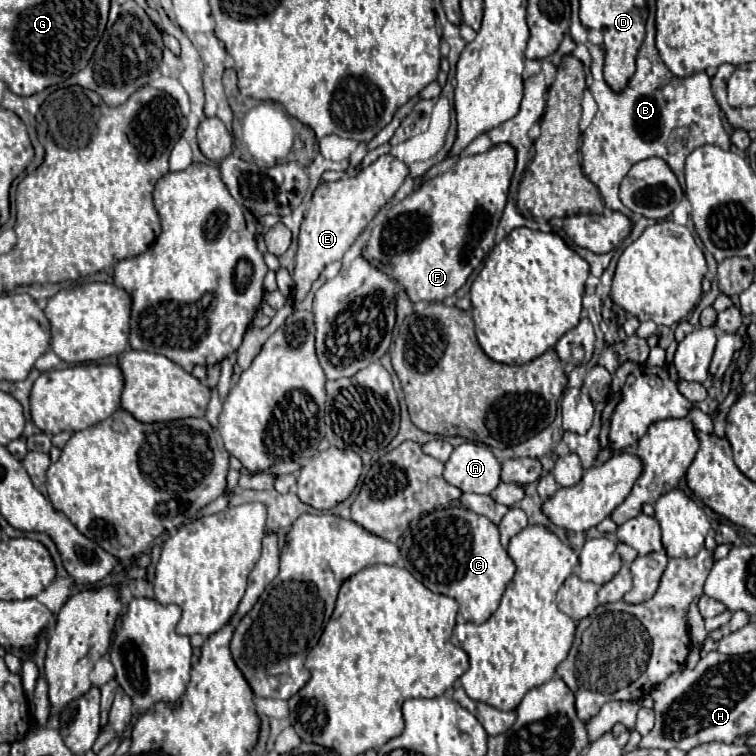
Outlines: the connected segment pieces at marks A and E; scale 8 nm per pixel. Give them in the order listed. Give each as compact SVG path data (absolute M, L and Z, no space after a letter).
M465 442L453 450L443 476L463 492L491 494L501 482L501 462L487 446Z
M385 154L379 156L371 166L361 170L355 178L341 178L337 182L325 182L317 186L317 190L313 192L311 208L303 218L299 232L299 250L295 256L295 272L293 272L295 304L303 302L313 282L319 278L321 270L327 264L343 258L343 254L359 238L363 228L377 216L377 212L389 202L389 198L395 196L407 174L409 174L407 164L395 160L395 156L391 154Z

